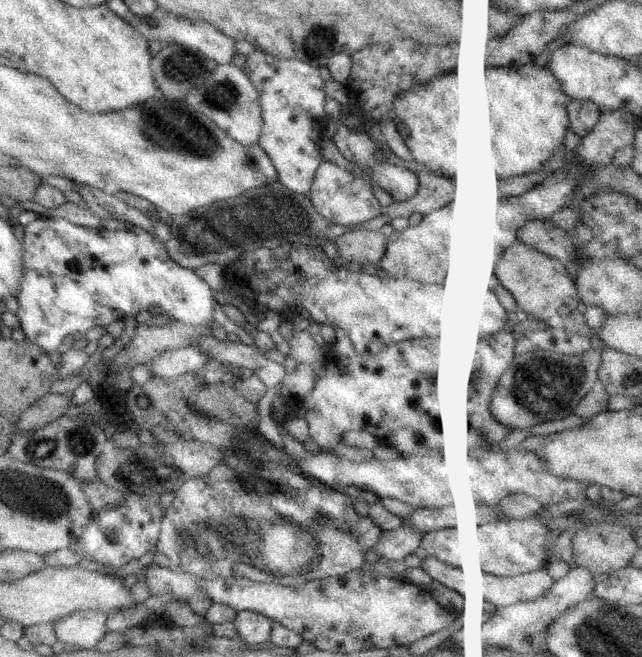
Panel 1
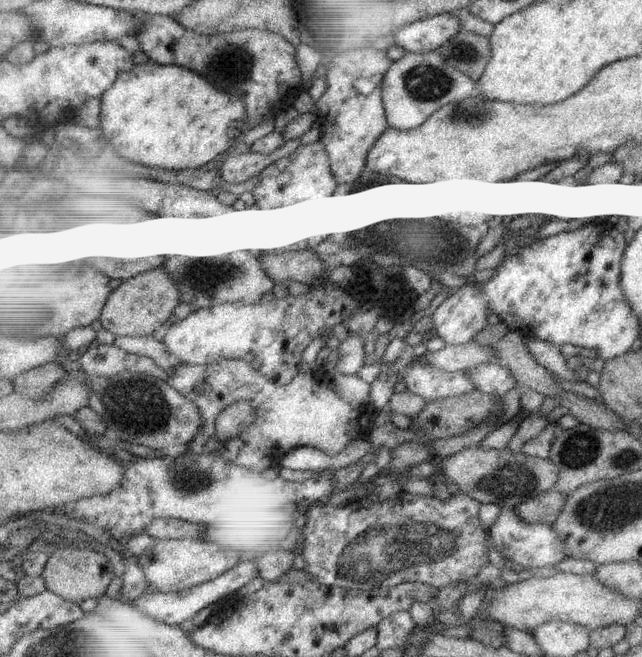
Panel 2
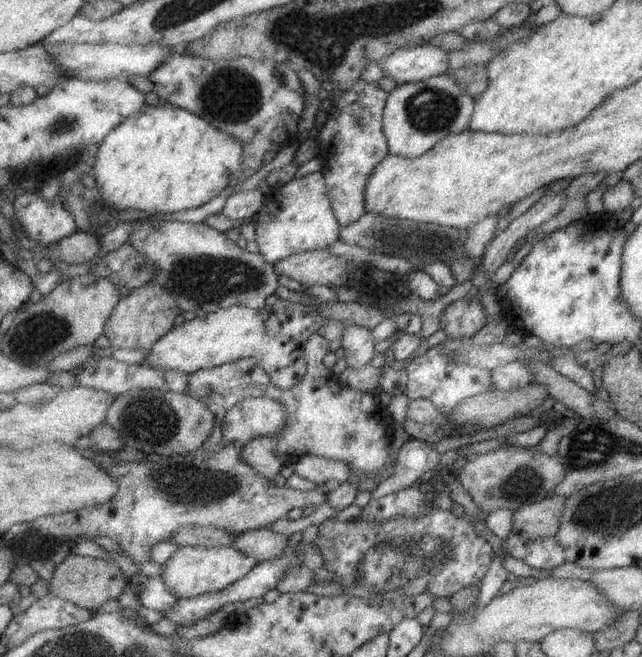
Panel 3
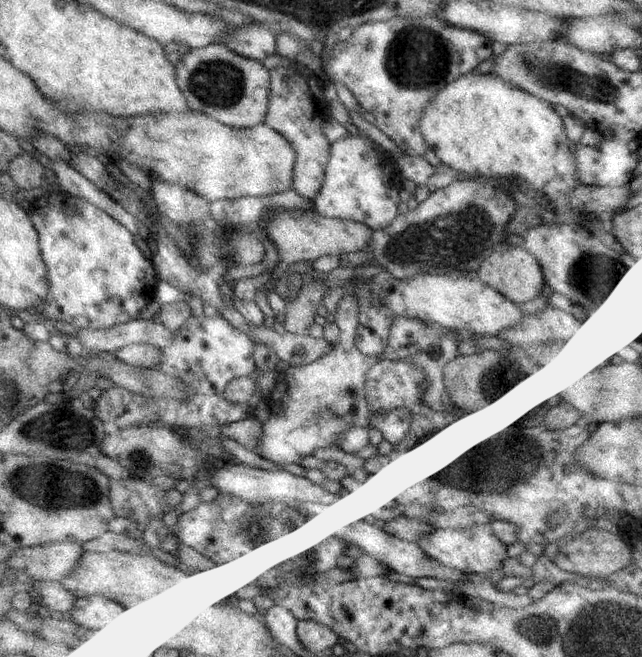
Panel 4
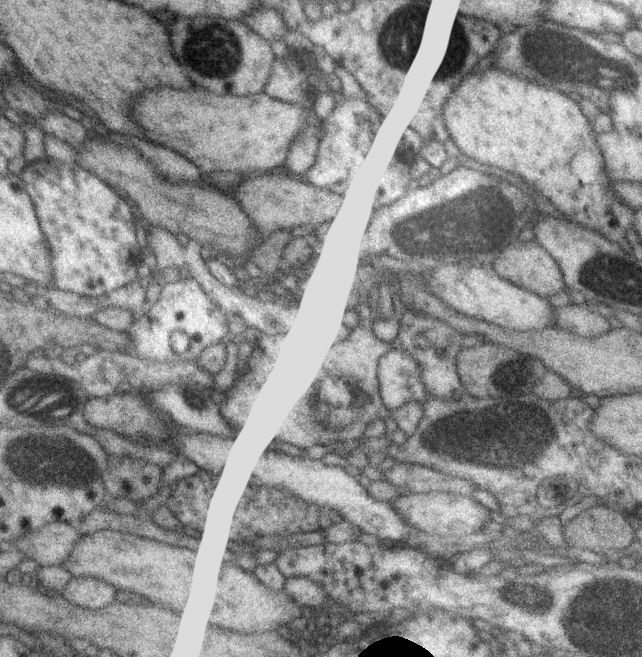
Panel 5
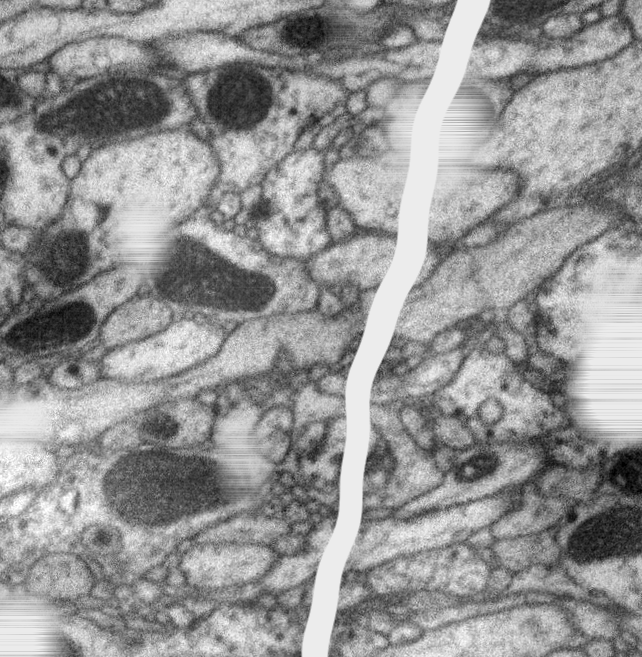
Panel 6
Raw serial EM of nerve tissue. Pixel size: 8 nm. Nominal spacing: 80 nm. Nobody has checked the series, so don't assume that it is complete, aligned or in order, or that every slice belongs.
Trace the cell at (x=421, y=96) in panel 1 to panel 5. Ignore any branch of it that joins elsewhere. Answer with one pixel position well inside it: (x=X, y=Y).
(x=494, y=117)

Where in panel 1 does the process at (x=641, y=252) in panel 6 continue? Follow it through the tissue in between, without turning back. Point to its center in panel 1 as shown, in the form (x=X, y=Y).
(x=74, y=278)

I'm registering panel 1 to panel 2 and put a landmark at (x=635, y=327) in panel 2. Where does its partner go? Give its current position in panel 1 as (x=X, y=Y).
(x=17, y=315)

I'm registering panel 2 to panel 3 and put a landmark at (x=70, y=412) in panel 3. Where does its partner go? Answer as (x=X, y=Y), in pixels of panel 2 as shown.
(x=64, y=394)

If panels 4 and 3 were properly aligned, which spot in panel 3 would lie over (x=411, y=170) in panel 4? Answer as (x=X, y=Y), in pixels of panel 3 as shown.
(x=242, y=206)

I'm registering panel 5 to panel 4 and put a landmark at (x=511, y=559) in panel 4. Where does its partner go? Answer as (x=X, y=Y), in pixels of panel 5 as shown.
(x=507, y=529)

